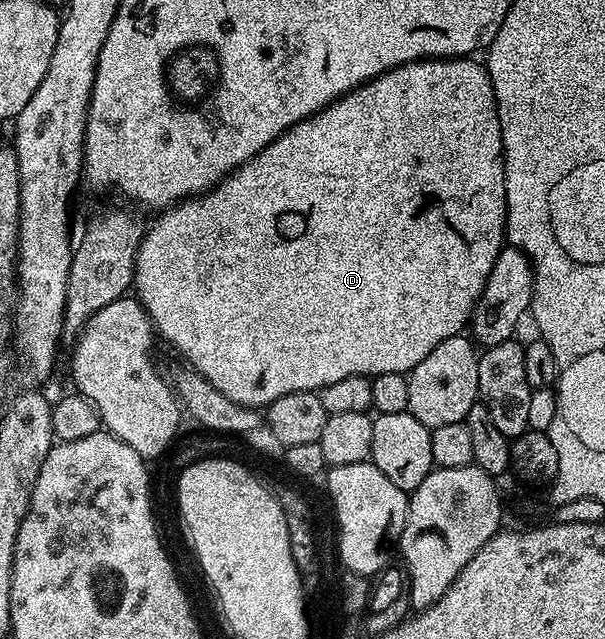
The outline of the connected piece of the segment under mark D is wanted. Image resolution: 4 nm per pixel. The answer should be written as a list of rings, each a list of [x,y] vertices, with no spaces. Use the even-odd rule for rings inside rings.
[[[451,57],[449,59],[423,59],[413,61],[407,65],[401,65],[395,69],[387,69],[379,77],[373,77],[366,84],[358,86],[350,93],[345,93],[337,101],[332,102],[328,107],[324,107],[318,113],[305,117],[300,123],[296,123],[288,131],[284,131],[264,151],[257,153],[252,159],[248,159],[234,170],[225,181],[218,182],[213,189],[196,197],[187,197],[185,201],[177,202],[165,211],[159,212],[151,229],[145,230],[144,236],[138,243],[138,255],[134,258],[134,284],[136,296],[146,309],[146,314],[150,316],[150,321],[154,324],[157,336],[162,337],[187,361],[185,363],[191,370],[201,375],[204,380],[222,392],[230,400],[238,404],[265,407],[271,405],[280,395],[288,395],[296,391],[313,393],[324,387],[328,383],[337,383],[340,379],[348,379],[352,375],[369,377],[373,379],[376,375],[385,373],[409,374],[410,370],[432,351],[444,339],[459,336],[469,326],[470,318],[474,315],[474,308],[484,291],[484,283],[488,283],[488,275],[492,271],[492,263],[496,263],[496,255],[504,247],[506,236],[506,176],[504,175],[504,159],[502,158],[502,128],[498,118],[498,104],[496,95],[492,91],[490,77],[486,74],[485,64],[474,62],[470,57]]]

